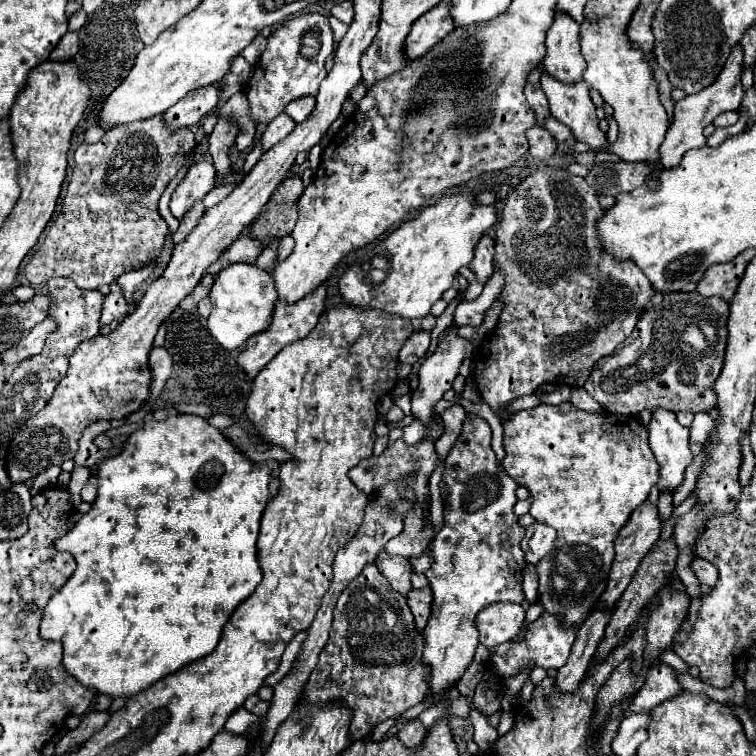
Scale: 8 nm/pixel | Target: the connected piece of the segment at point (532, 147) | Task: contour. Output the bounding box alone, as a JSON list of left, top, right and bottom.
[527,125,557,161]

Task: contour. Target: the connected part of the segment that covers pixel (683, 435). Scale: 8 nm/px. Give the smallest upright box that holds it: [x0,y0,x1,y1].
[649,409,693,493]

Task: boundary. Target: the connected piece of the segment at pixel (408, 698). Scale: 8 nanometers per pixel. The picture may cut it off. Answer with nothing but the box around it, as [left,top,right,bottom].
[301,563,431,739]

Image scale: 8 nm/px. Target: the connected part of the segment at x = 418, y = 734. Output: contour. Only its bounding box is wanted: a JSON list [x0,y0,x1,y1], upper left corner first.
[397,721,427,749]

